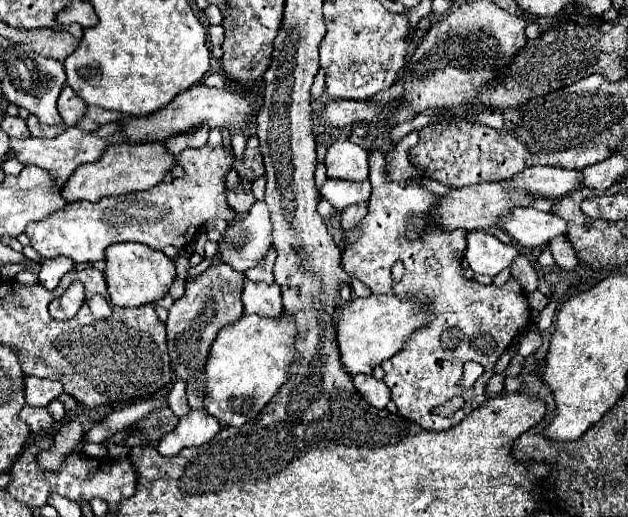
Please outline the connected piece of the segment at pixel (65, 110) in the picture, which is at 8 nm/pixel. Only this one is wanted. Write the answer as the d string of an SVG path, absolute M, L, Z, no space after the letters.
M65 84L59 94L59 100L57 100L57 110L67 126L75 126L77 120L81 118L81 114L85 114L87 104L71 90L69 84Z

